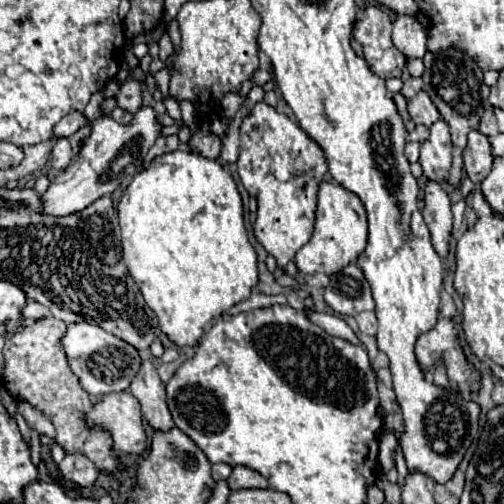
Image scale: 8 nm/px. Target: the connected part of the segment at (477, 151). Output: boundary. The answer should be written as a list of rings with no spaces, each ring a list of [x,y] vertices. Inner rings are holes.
[[[472,130],[468,134],[468,146],[464,150],[464,170],[466,170],[468,178],[472,182],[480,184],[492,170],[492,160],[494,160],[494,156],[492,156],[488,138],[482,132]]]

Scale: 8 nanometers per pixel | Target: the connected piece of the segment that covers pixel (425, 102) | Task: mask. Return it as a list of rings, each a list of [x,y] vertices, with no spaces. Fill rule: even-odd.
[[[418,92],[412,100],[408,100],[408,112],[416,124],[424,126],[432,126],[434,122],[440,120],[440,112],[436,110],[426,92]]]

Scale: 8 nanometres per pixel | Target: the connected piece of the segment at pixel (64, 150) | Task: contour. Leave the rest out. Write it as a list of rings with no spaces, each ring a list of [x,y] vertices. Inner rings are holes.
[[[58,138],[56,146],[52,148],[52,156],[50,156],[50,164],[54,170],[62,170],[66,166],[70,166],[70,160],[74,160],[72,148],[68,138]]]

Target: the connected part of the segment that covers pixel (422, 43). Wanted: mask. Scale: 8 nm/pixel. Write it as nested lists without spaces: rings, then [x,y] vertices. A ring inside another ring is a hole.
[[[414,16],[396,18],[392,42],[406,58],[422,58],[426,54],[426,30]]]

